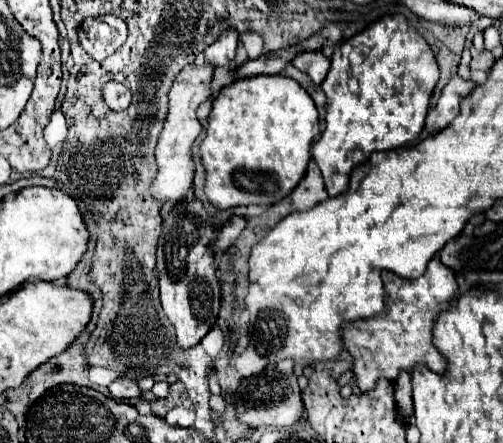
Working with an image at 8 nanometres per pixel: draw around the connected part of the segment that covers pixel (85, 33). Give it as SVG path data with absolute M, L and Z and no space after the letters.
M116 16L86 18L78 30L82 48L92 58L108 58L110 54L114 54L124 44L120 30L116 30L116 28L126 30L126 22L116 18Z

